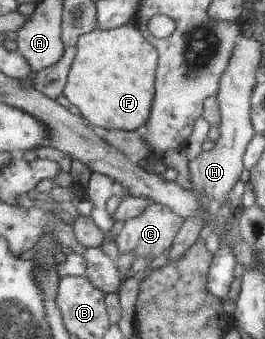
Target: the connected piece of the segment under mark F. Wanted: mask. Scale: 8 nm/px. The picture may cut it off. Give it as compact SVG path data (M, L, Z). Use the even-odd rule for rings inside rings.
M136 24L116 29L95 28L80 35L74 61L72 62L63 95L80 110L82 117L96 130L135 131L146 125L154 97L155 73L158 52L140 33Z

